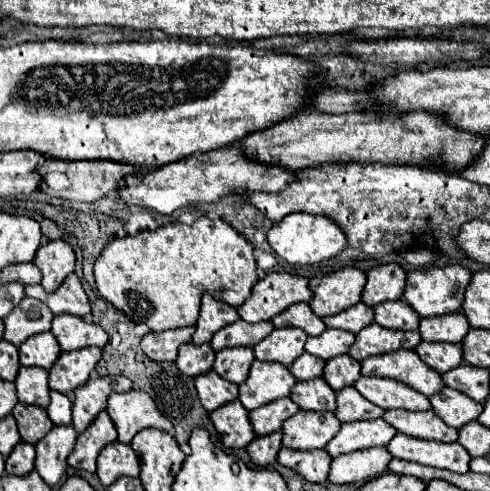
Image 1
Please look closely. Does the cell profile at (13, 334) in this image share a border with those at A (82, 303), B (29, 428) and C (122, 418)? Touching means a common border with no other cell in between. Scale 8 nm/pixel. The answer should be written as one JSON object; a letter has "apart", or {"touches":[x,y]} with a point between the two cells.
{"A":{"touches":[42,303]},"B":"apart","C":"apart"}

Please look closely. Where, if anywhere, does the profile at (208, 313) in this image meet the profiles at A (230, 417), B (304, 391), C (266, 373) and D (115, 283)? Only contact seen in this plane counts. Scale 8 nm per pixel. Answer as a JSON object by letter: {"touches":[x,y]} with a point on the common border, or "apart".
{"A":"apart","B":"apart","C":"apart","D":{"touches":[213,298]}}

